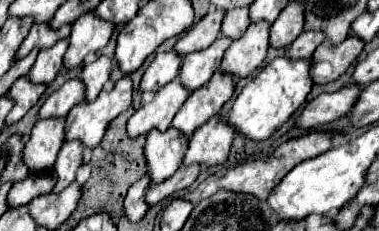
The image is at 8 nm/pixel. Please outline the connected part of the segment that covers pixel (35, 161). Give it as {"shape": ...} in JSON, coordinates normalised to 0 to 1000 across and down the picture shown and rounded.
{"shape":[[[169,511],[100,519],[84,554],[79,606],[63,632],[63,701],[84,753],[142,719],[158,632],[169,623]]]}

